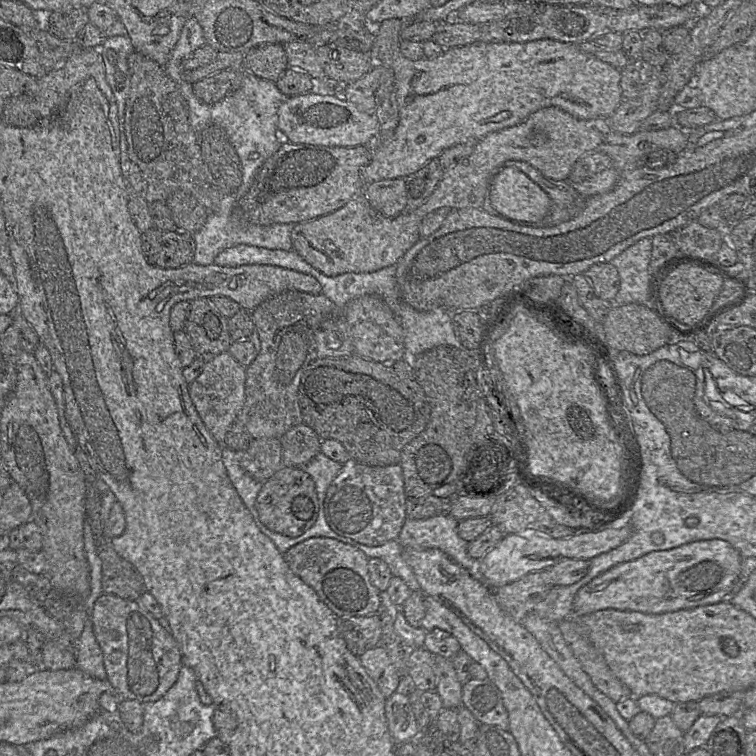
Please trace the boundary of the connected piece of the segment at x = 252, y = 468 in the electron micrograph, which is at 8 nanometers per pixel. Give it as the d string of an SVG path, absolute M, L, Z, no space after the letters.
M279 438L252 440L244 451L243 469L255 480L264 483L280 470L282 464L282 443Z

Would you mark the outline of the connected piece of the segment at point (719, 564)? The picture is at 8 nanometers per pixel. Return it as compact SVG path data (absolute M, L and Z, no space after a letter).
M719 539L651 552L612 567L582 587L574 598L572 616L605 609L663 614L719 603L734 593L742 561L736 548Z

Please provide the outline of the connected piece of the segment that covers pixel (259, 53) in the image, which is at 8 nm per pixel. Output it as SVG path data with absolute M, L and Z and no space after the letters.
M263 44L250 49L245 55L244 68L259 78L276 82L288 68L284 46Z

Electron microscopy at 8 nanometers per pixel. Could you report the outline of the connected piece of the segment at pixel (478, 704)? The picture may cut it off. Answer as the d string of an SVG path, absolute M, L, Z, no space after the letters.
M472 678L462 686L462 706L467 708L479 724L496 726L509 731L508 712L497 686L488 678Z

